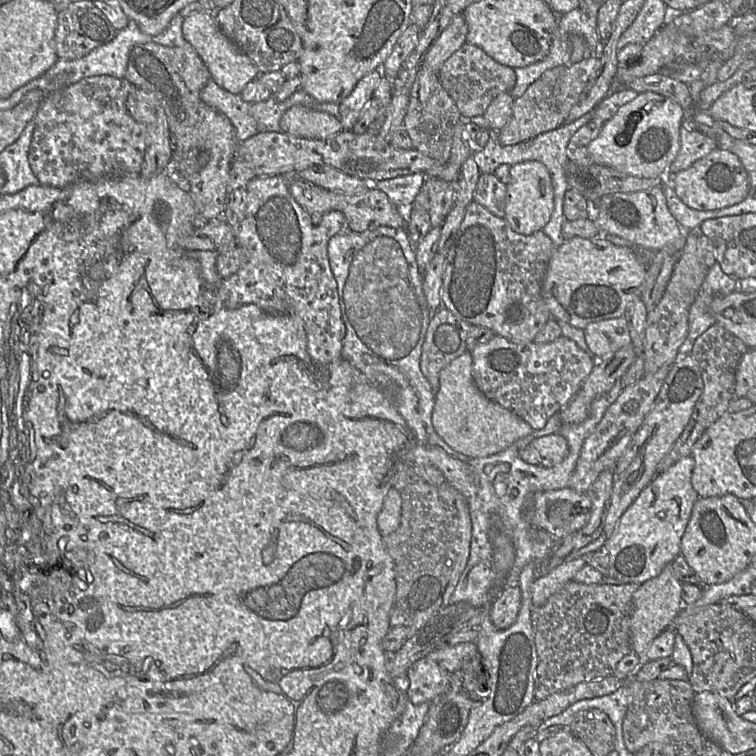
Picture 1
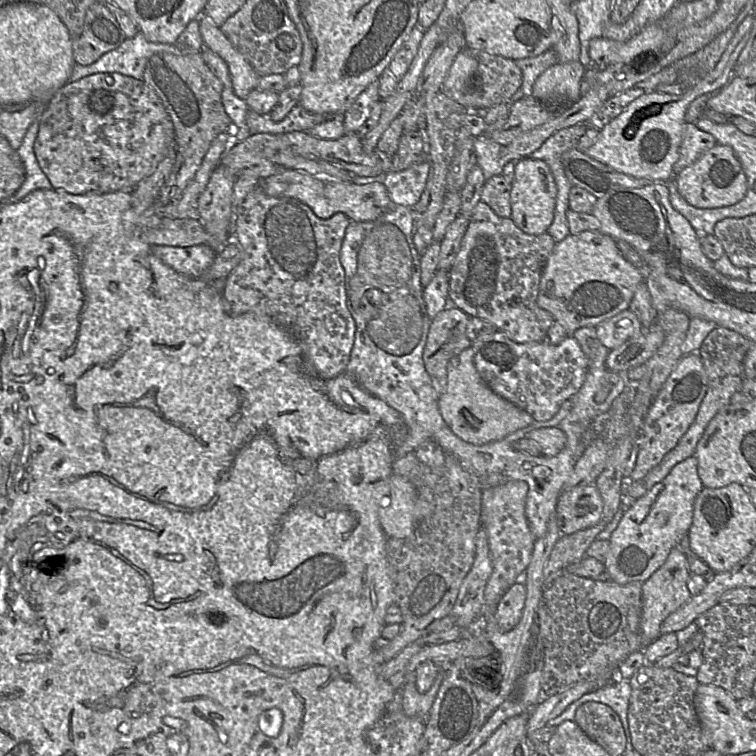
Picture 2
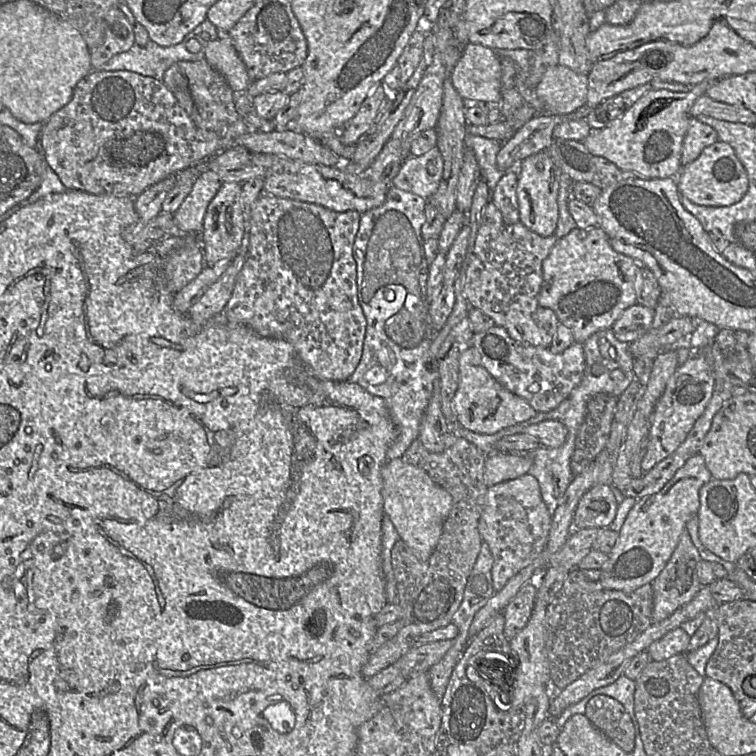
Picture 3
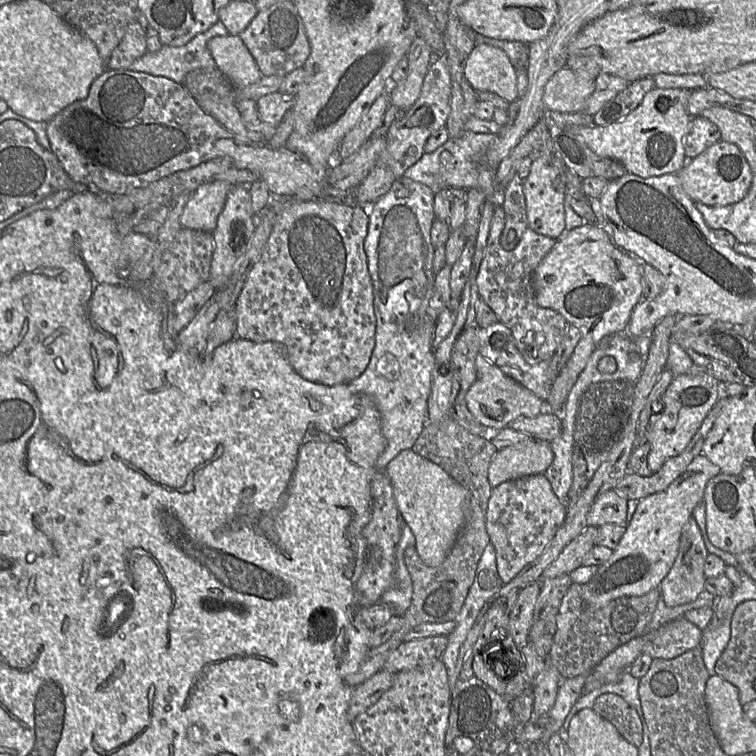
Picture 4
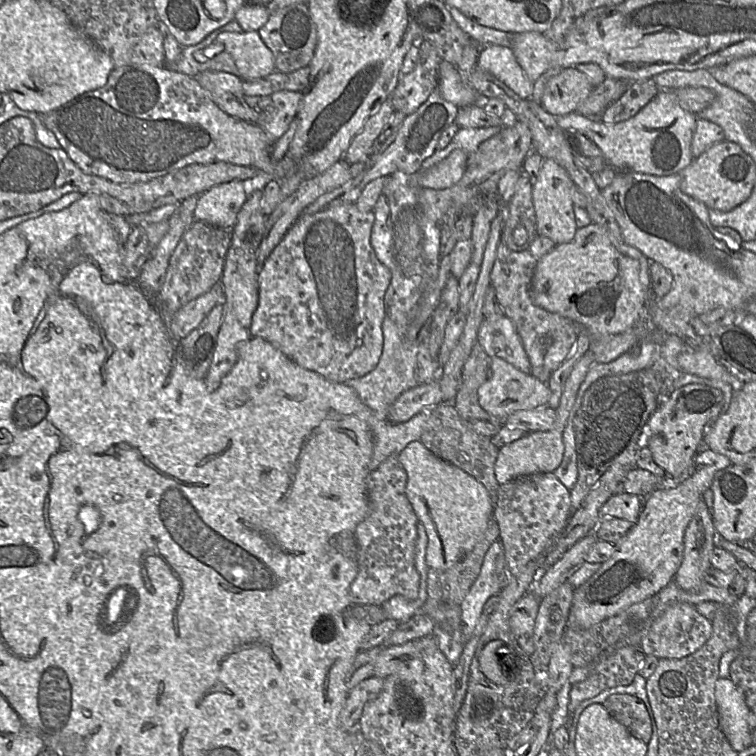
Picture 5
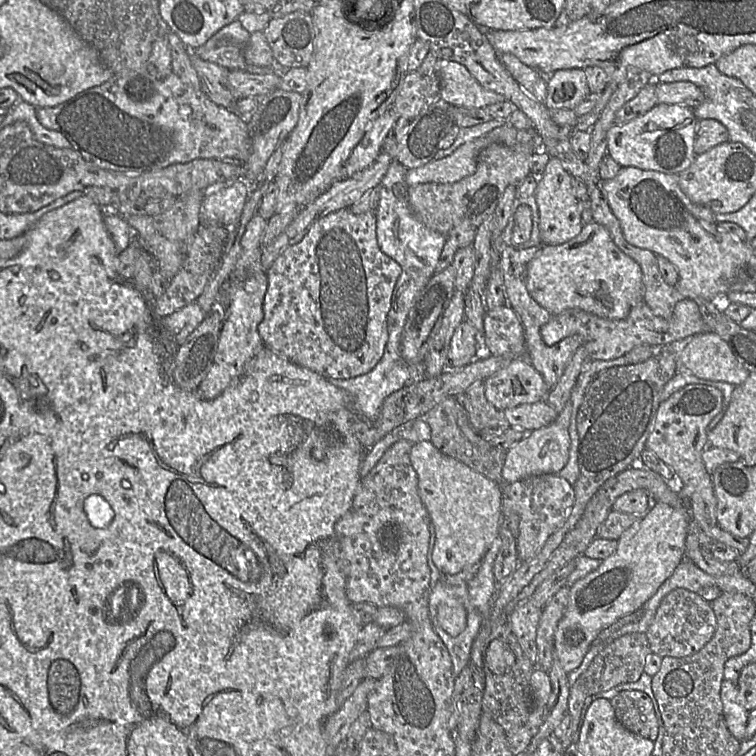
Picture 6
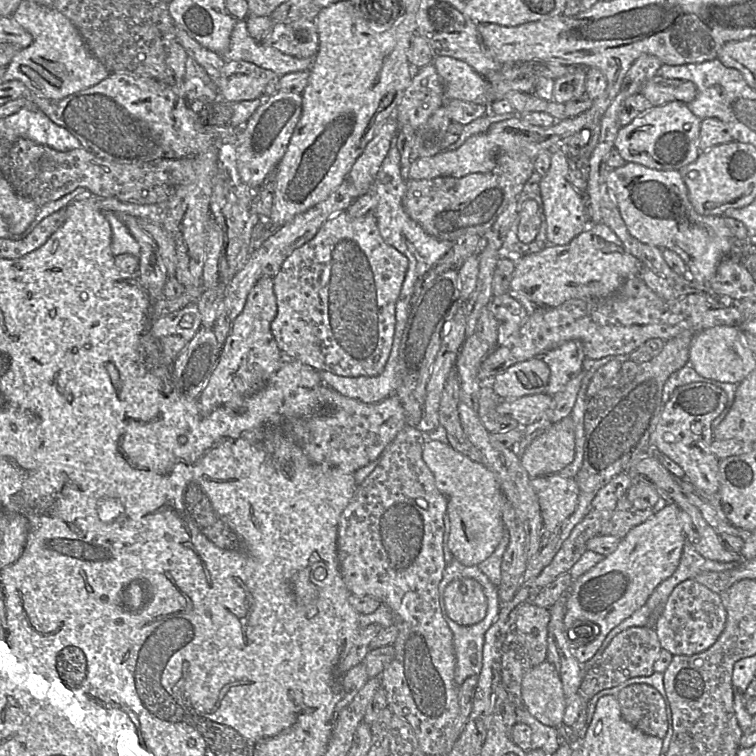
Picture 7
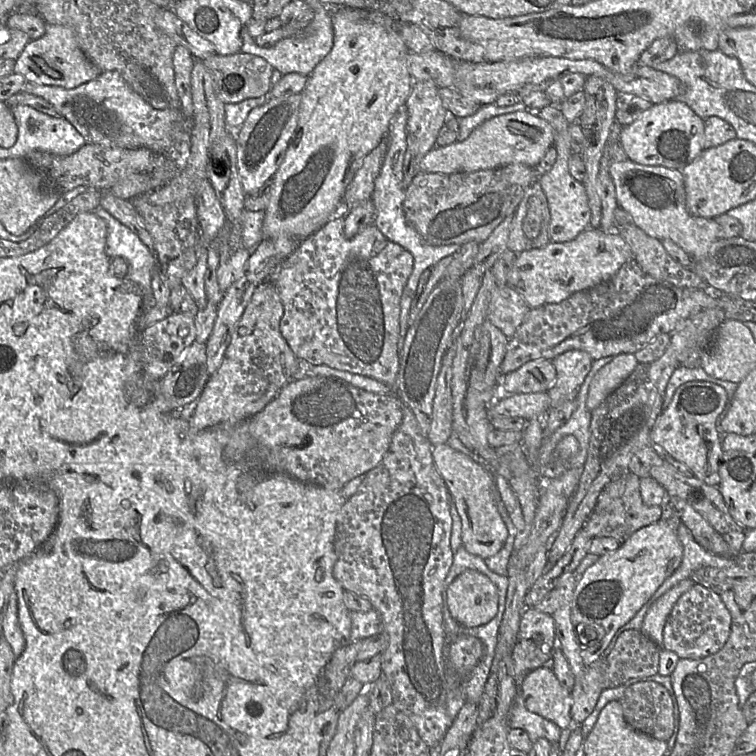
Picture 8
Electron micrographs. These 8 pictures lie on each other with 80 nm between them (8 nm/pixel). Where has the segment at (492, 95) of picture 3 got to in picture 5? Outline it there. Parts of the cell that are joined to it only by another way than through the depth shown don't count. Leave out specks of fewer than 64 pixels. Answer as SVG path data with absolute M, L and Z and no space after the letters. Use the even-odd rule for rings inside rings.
M498 45L480 48L477 66L496 77L523 99L531 99L533 83L517 62L511 48Z

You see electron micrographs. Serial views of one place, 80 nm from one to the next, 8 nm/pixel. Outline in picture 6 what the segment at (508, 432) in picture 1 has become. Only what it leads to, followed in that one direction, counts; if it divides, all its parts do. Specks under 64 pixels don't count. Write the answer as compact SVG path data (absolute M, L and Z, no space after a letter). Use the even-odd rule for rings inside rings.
M527 356L510 359L503 368L484 380L484 386L486 399L502 411L546 400L549 391L543 377Z

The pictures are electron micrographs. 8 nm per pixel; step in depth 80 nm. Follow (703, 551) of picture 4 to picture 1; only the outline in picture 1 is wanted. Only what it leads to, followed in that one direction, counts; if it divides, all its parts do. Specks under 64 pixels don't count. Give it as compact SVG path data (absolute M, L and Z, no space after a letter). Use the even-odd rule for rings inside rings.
M668 563L656 577L640 584L632 598L630 635L632 652L644 655L651 642L665 629L672 626L674 619L683 609L682 583L676 578Z

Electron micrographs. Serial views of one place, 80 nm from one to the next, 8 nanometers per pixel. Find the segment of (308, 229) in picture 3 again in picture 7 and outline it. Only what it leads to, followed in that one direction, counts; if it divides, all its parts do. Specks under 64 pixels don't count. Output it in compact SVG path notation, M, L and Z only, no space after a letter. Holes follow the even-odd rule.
M344 211L328 218L315 236L295 249L281 264L276 275L272 277L273 291L277 300L277 314L271 322L271 332L283 353L285 360L295 360L314 368L316 371L328 371L340 376L377 376L388 360L395 332L395 309L401 287L408 268L408 259L394 247L386 244L379 233L374 216L352 218Z

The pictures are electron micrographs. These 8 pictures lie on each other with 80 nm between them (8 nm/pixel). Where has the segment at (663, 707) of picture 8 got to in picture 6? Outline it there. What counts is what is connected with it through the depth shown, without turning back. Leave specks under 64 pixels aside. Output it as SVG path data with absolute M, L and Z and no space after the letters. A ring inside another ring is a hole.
M623 690L610 699L617 721L628 731L655 741L659 723L651 698L639 690Z

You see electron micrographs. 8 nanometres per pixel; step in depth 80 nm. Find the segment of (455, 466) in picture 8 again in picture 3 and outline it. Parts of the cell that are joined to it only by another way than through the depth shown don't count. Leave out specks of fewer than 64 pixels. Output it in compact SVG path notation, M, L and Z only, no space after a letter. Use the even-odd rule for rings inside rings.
M402 458L387 461L381 469L381 476L384 514L413 554L427 561L441 536L443 524L452 507L452 496L436 484L426 471L404 462Z

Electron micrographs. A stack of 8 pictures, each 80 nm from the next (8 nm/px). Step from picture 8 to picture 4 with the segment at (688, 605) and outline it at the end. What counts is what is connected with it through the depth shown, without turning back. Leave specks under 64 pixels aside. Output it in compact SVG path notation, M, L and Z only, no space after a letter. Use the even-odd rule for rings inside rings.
M684 617L672 620L652 633L642 654L653 659L671 660L701 643L703 631Z

